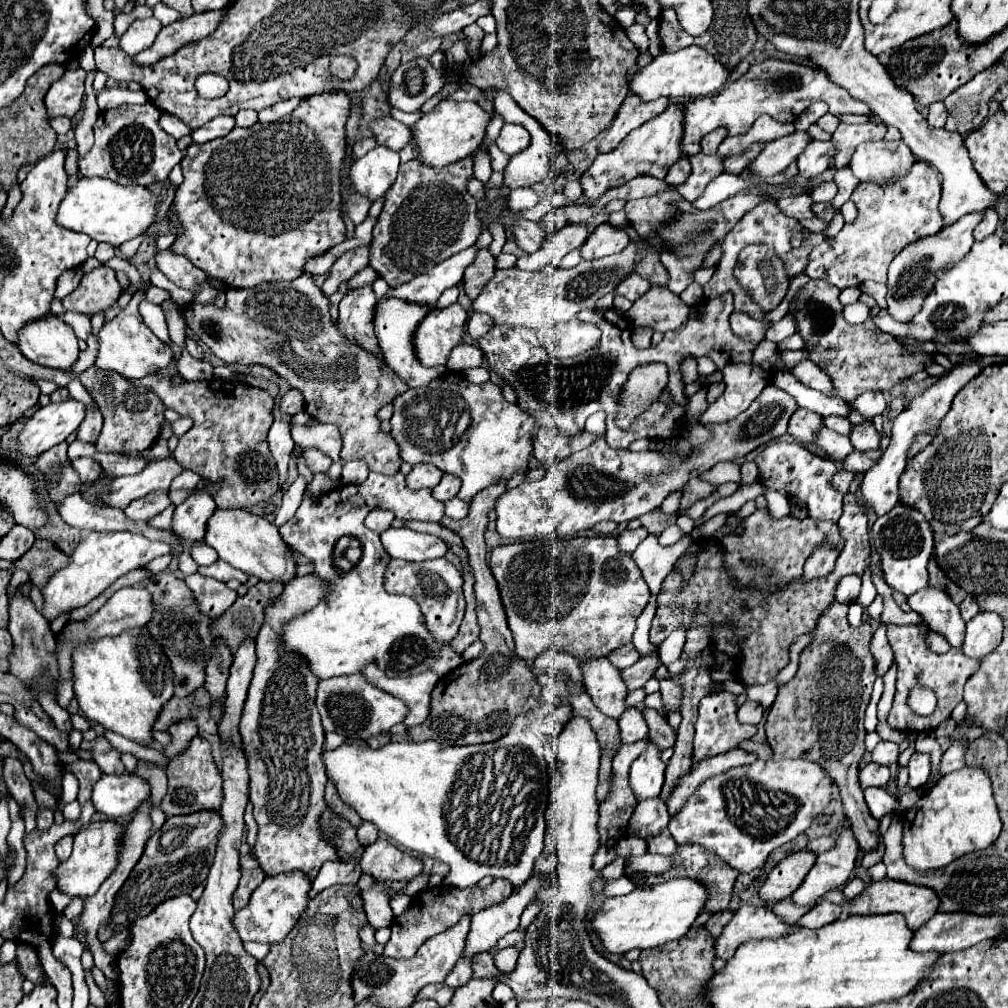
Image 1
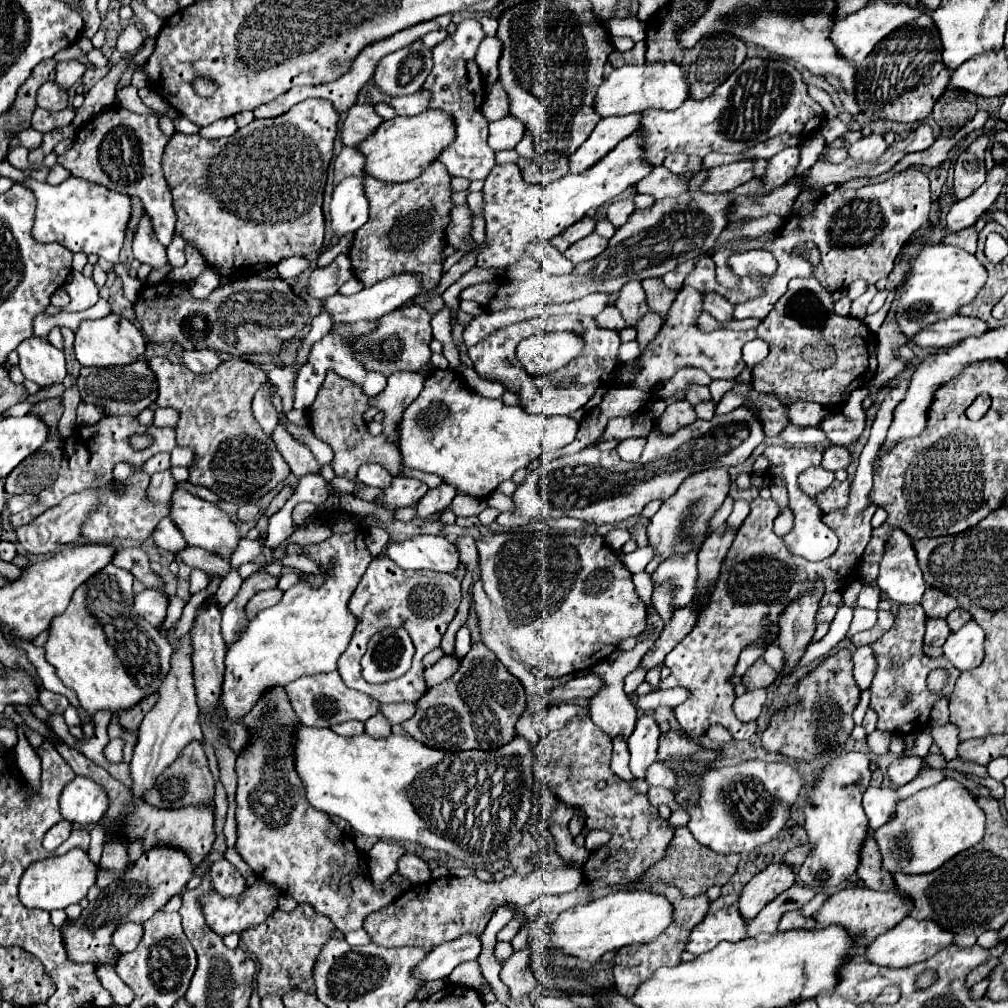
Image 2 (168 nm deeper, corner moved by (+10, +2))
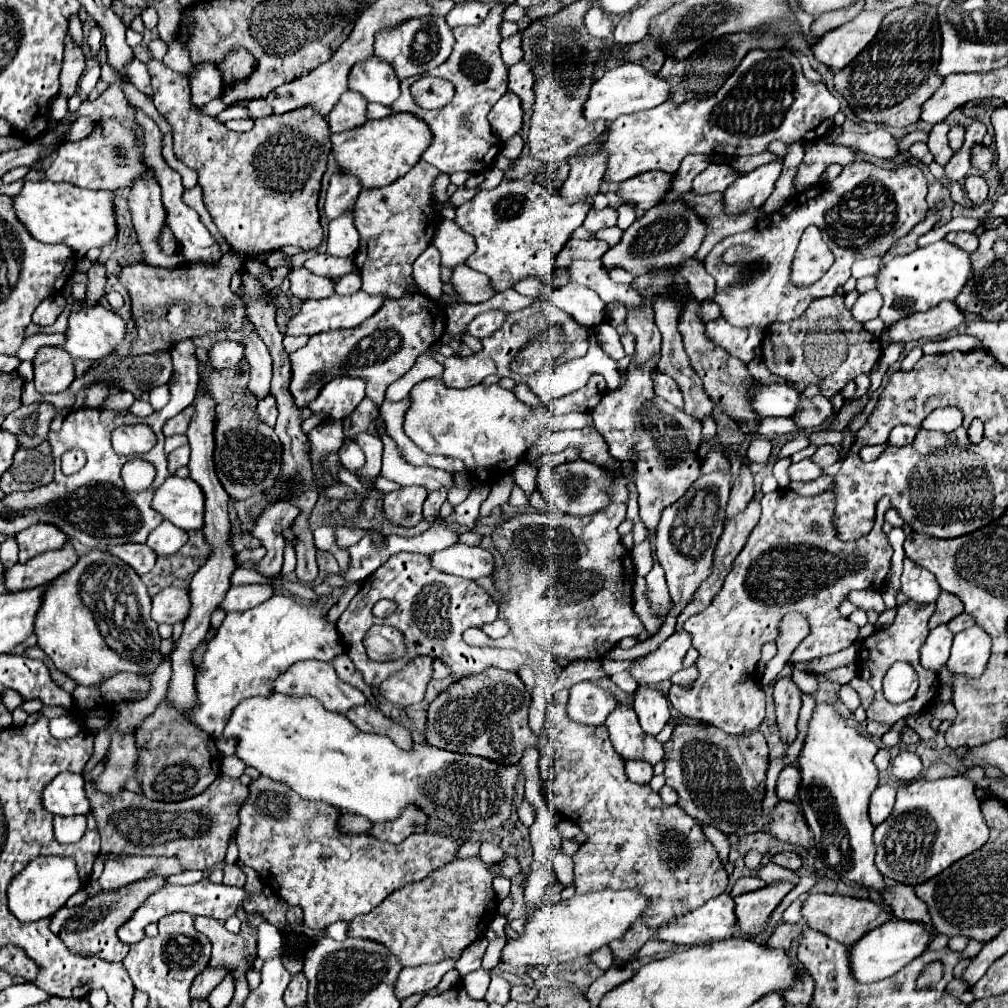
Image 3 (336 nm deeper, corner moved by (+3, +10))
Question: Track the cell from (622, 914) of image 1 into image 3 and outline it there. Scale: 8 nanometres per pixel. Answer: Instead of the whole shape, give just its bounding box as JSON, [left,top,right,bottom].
[500,890,648,968]

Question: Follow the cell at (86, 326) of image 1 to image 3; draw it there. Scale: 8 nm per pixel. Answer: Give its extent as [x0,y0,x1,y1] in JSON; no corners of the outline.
[14,334,64,360]

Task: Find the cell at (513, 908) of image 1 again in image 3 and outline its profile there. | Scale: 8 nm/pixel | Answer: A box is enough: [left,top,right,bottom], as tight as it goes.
[396,960,456,1000]

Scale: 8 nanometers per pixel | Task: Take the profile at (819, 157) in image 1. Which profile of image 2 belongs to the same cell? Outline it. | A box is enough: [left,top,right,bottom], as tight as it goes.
[761,146,801,190]

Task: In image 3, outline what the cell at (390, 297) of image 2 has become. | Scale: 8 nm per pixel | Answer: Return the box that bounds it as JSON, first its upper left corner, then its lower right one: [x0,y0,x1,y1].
[286,292,384,336]

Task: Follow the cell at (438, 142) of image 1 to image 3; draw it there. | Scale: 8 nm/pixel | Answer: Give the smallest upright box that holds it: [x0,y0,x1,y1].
[330,114,428,188]

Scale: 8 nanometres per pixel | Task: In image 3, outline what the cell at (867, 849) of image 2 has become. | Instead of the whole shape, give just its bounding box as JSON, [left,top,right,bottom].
[882,884,936,934]

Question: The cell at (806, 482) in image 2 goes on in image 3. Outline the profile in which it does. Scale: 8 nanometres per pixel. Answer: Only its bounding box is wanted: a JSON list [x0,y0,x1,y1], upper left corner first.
[788,460,822,482]

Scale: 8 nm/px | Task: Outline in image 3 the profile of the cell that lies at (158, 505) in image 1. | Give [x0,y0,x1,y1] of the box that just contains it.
[168,446,190,474]

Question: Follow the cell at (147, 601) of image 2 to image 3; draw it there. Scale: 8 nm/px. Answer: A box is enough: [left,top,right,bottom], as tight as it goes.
[152,588,190,624]

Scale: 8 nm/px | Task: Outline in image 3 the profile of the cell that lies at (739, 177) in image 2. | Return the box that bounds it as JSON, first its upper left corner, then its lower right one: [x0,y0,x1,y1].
[692,164,738,194]

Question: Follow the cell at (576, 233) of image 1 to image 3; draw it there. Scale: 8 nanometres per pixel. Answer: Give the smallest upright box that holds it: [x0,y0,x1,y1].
[584,208,616,232]

